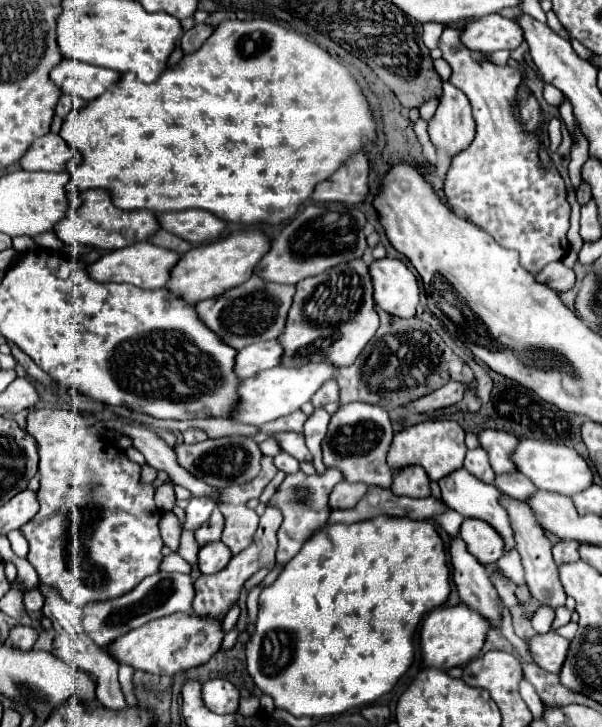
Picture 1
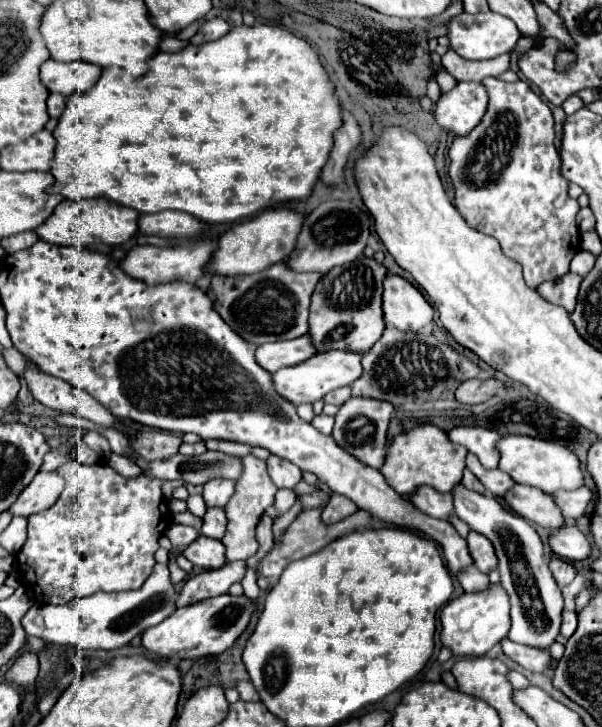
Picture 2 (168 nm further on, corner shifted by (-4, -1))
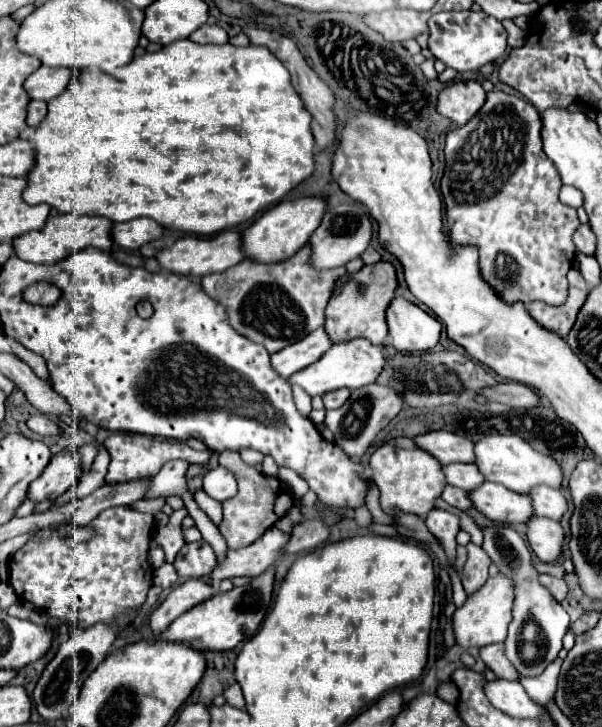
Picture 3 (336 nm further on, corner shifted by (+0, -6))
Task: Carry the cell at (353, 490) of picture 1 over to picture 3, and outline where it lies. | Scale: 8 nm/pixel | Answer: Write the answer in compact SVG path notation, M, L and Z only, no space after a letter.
M311 519L307 523L297 523L291 531L289 545L285 545L285 553L299 553L305 549L315 549L327 537L329 537L329 529L319 519Z

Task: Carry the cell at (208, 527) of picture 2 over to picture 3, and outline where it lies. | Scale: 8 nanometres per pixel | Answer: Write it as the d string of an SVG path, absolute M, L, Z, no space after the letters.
M199 489L199 491L195 491L195 501L197 501L197 505L211 517L211 521L217 525L219 521L221 521L221 503L219 501L215 501L213 497L209 497L203 489Z

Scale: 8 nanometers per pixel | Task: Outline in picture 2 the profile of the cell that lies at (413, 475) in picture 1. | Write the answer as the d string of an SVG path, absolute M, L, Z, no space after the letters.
M419 486L413 494L411 494L411 502L427 516L433 518L443 518L447 520L449 514L453 512L453 498L451 494L445 492L437 492L431 486Z

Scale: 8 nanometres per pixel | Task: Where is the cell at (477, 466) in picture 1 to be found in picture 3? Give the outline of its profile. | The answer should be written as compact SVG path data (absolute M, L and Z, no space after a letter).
M447 485L447 487L443 489L441 499L443 499L445 503L449 503L451 507L461 509L461 511L465 511L465 509L471 507L471 501L469 501L469 497L465 495L465 491L463 491L463 489L457 489L457 487L451 487L451 485Z

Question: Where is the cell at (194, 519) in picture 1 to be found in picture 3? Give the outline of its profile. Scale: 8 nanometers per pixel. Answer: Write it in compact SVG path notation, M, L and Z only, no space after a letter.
M219 465L215 469L209 469L203 475L203 489L213 499L225 501L237 493L237 479L235 479L233 471Z

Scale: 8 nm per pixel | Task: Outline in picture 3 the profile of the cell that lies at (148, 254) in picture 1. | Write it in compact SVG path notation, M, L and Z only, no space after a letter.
M231 229L231 231L221 231L215 237L179 237L171 247L161 249L155 259L159 261L161 269L177 275L187 275L187 277L205 277L211 273L221 273L245 259L245 253L241 249L241 231Z

